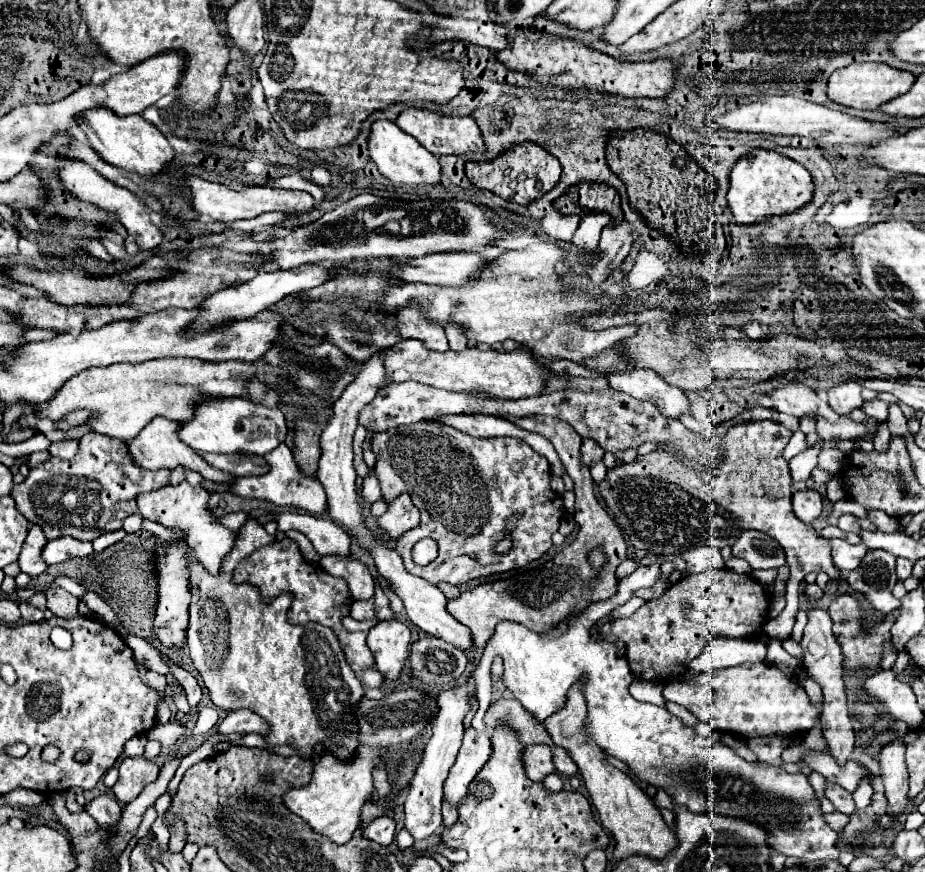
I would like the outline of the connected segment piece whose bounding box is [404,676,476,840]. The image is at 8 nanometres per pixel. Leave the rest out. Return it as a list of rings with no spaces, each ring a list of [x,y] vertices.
[[[474,676],[464,686],[452,686],[452,688],[446,688],[446,690],[438,692],[440,712],[438,712],[436,720],[432,722],[432,738],[428,740],[428,744],[424,748],[422,764],[416,770],[416,776],[410,784],[410,792],[408,792],[406,804],[404,804],[404,812],[406,812],[404,828],[412,834],[414,840],[424,840],[442,826],[442,814],[440,814],[442,788],[444,788],[444,780],[448,778],[448,772],[450,772],[452,764],[456,762],[456,754],[460,750],[460,742],[462,742],[462,734],[464,734],[464,724],[462,722],[464,722],[464,718],[470,710],[466,694],[470,694],[470,692],[476,692]]]

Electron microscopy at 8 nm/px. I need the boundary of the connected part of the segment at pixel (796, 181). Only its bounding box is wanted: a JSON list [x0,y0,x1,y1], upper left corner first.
[728,150,814,226]

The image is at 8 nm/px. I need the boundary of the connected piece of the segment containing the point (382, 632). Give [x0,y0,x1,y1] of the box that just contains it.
[368,620,410,680]

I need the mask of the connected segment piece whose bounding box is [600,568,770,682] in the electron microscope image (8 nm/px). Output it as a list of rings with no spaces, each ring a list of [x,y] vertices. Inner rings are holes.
[[[712,568],[700,574],[686,574],[662,598],[644,602],[632,616],[606,622],[600,630],[626,644],[626,660],[632,674],[648,682],[662,682],[664,678],[668,682],[668,676],[684,672],[714,636],[760,636],[768,622],[768,606],[770,596],[766,596],[754,576]],[[684,602],[690,604],[688,610],[682,608]]]

